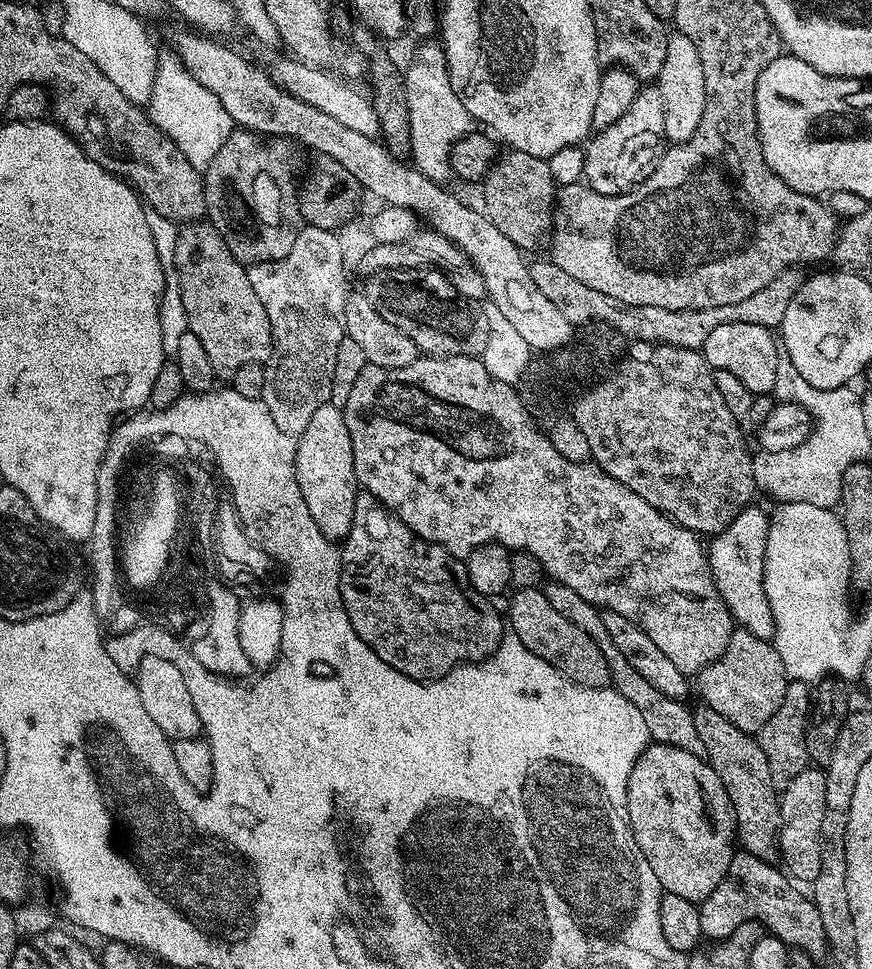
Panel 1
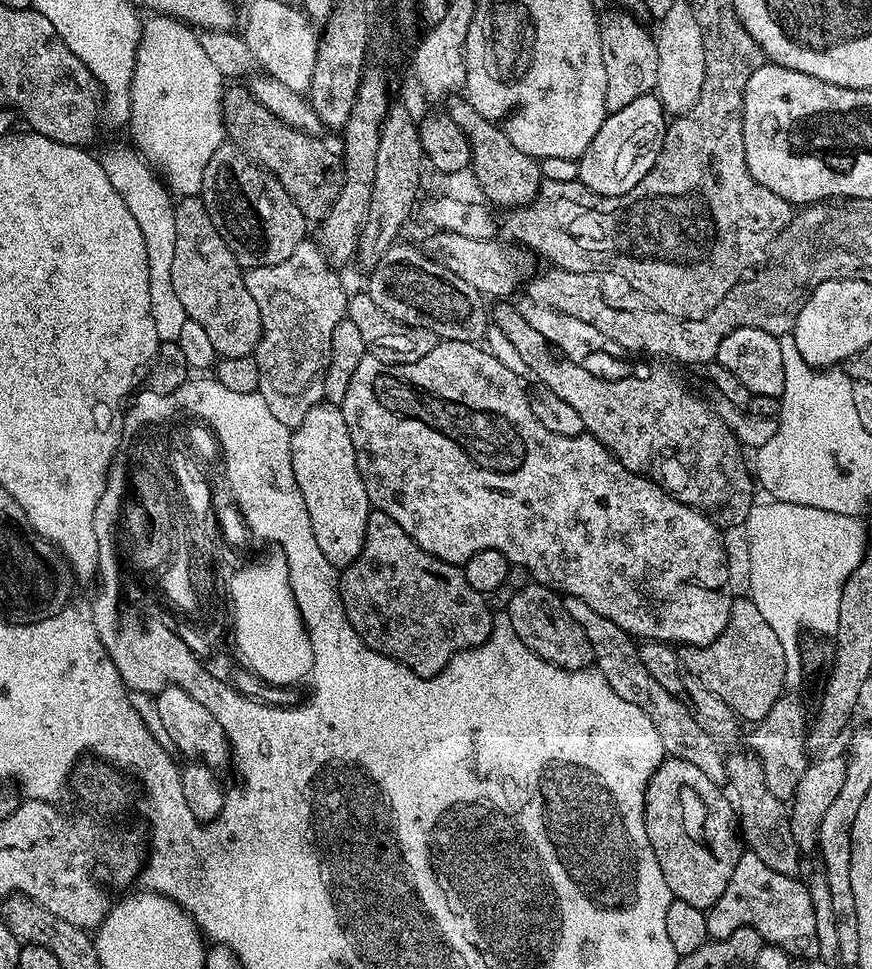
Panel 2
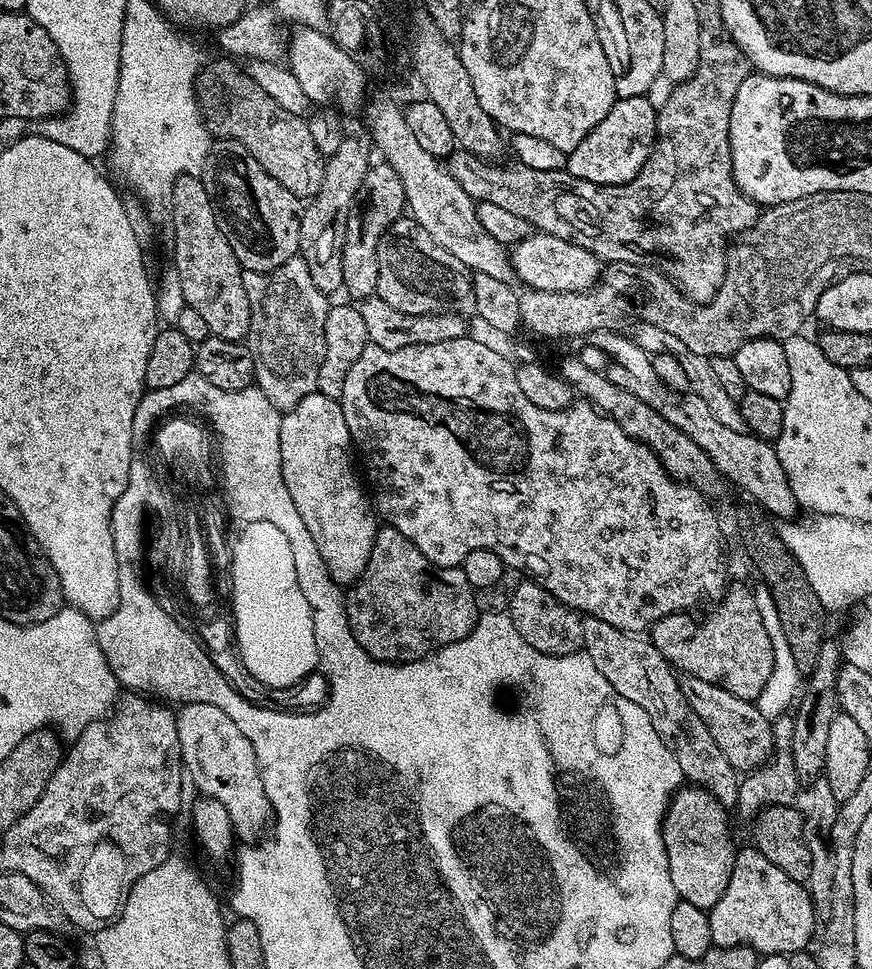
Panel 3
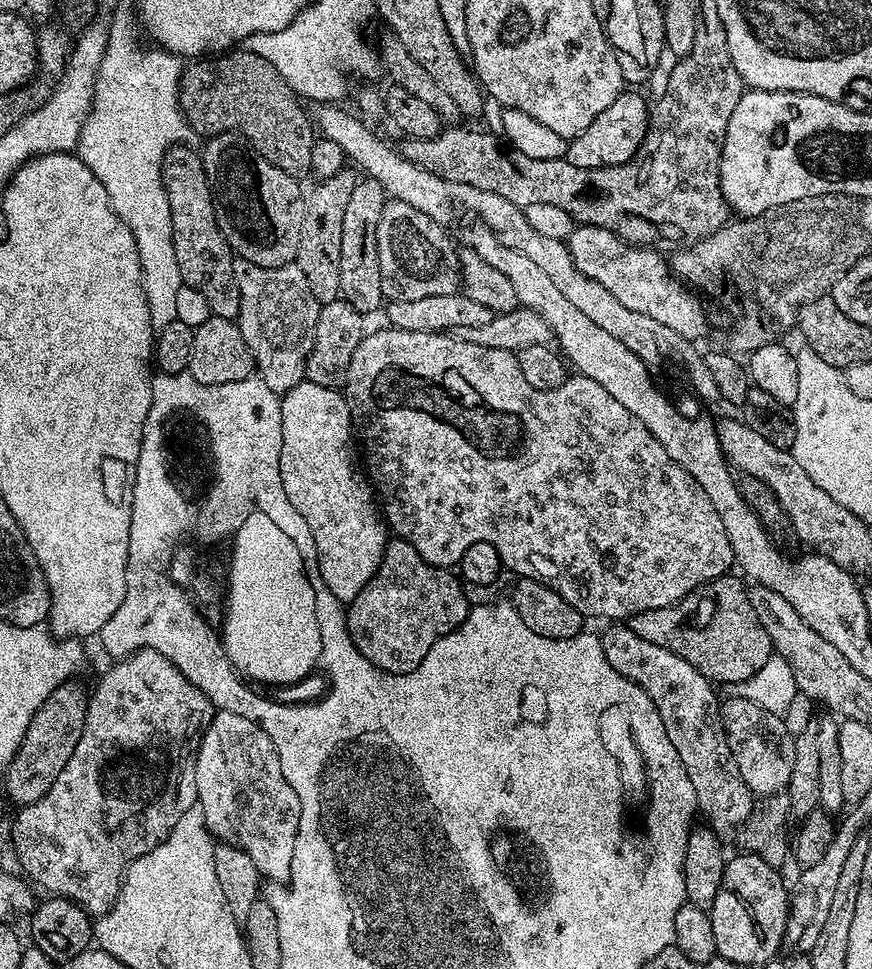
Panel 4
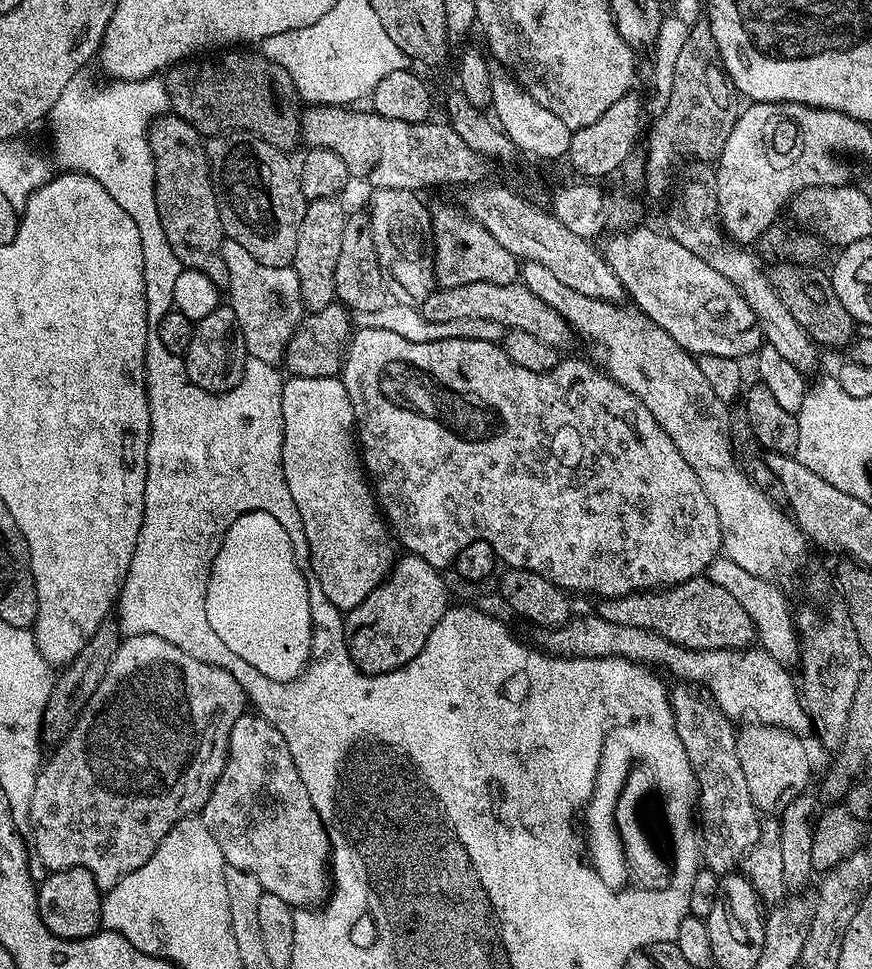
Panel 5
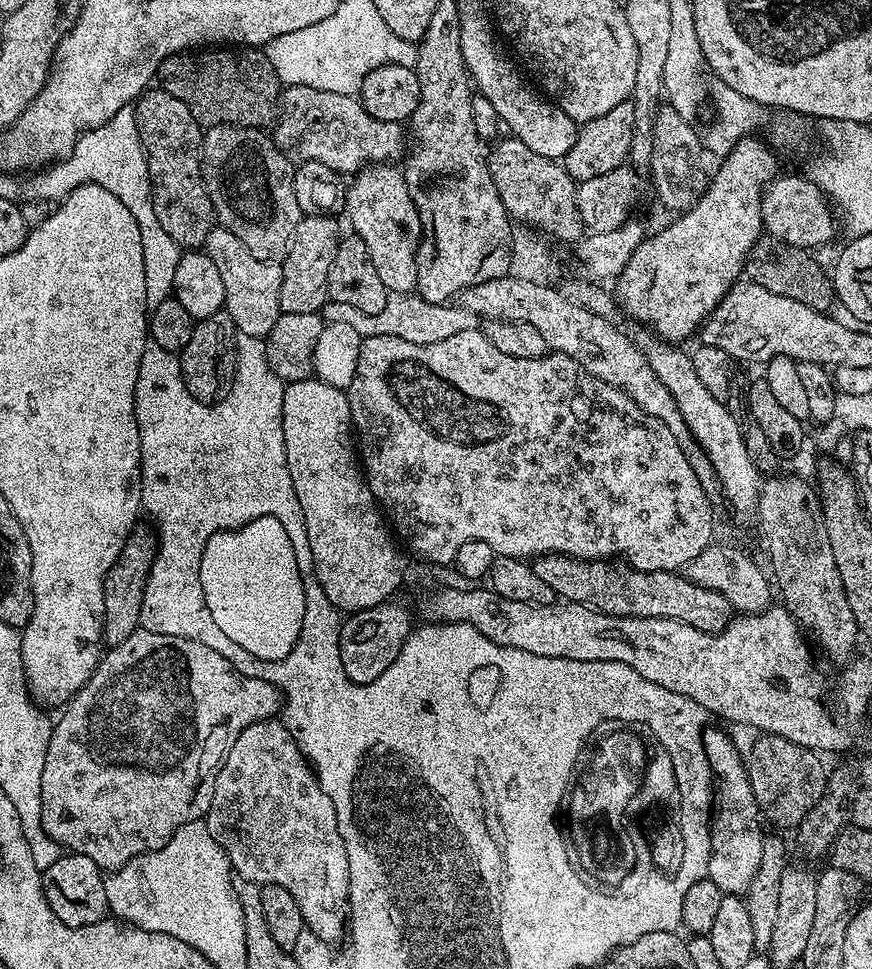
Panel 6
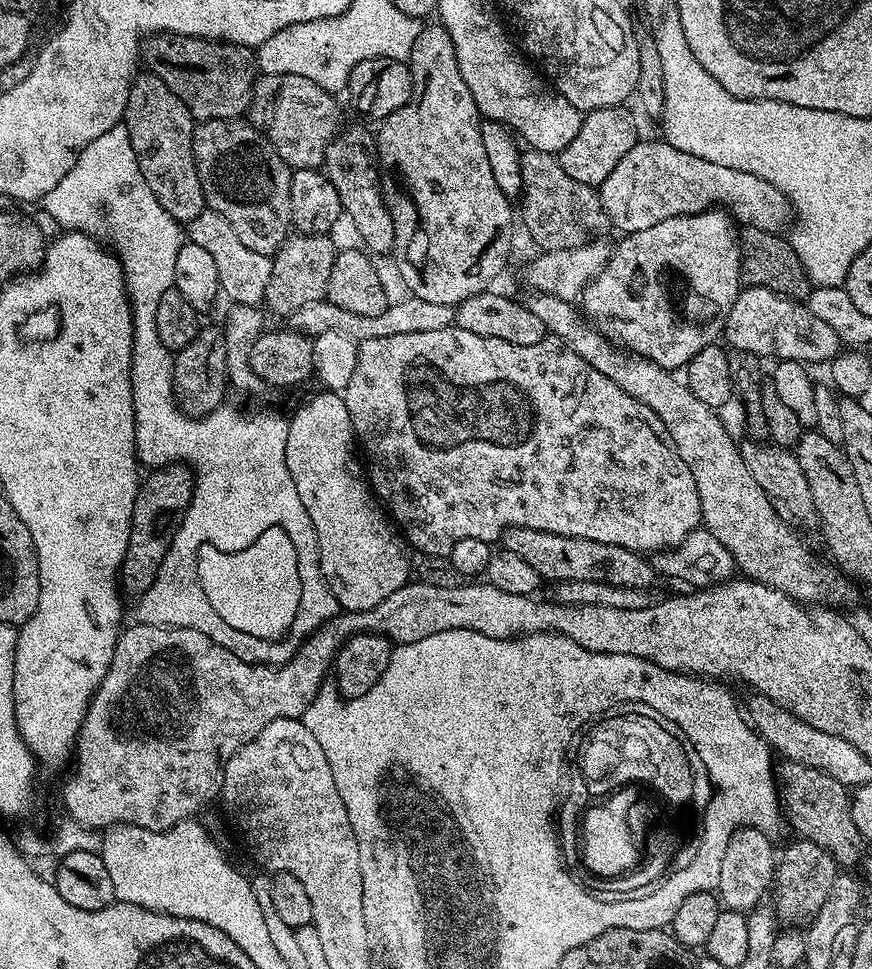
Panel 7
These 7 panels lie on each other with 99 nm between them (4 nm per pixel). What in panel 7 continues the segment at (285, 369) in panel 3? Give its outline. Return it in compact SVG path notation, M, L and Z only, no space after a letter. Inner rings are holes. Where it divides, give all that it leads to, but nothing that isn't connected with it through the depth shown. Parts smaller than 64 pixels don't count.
M206 210L198 214L198 218L187 221L186 240L187 243L203 246L214 257L214 263L218 265L220 291L225 297L228 295L233 300L233 305L264 304L266 286L272 277L272 256L258 254L258 250L250 250L250 246L238 239L234 226L230 226L230 222L222 218L222 214Z

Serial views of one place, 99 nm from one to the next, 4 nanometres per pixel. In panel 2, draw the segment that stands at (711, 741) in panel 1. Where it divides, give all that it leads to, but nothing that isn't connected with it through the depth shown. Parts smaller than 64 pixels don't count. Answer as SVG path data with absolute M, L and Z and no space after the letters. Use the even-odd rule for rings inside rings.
M751 750L732 753L729 751L724 757L724 765L728 775L727 787L734 796L736 791L734 807L738 813L738 827L747 851L758 854L758 858L762 858L762 862L766 862L770 870L778 870L778 874L796 876L799 873L802 853L788 821L790 808L785 801L770 794L766 778L760 769L760 759Z

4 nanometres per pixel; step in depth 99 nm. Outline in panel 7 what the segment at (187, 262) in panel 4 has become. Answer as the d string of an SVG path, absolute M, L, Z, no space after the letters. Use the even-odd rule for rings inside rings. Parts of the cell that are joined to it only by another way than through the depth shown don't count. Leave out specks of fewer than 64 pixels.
M145 71L132 81L122 123L130 134L138 166L162 210L181 222L198 218L198 214L206 211L206 201L192 145L194 121L182 98L171 92L162 78Z

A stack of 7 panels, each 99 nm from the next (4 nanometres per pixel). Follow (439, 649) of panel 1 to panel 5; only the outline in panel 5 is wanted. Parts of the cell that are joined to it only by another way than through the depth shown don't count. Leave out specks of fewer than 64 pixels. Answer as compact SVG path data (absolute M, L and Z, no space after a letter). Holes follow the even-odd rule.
M401 555L384 583L345 615L344 637L350 658L370 676L406 666L426 646L426 638L449 607L450 593L441 569L417 556Z

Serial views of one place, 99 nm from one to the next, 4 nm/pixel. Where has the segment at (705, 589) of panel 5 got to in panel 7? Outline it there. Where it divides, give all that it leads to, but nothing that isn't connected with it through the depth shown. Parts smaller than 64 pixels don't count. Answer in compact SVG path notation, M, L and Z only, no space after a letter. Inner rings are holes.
M505 528L502 533L503 551L513 552L522 558L526 558L529 566L538 570L541 581L559 582L561 580L573 580L574 582L604 582L613 584L619 588L651 589L651 584L658 580L657 573L647 559L641 558L637 553L622 546L594 542L590 538L570 538L562 534L550 534L546 530L530 530L529 528Z

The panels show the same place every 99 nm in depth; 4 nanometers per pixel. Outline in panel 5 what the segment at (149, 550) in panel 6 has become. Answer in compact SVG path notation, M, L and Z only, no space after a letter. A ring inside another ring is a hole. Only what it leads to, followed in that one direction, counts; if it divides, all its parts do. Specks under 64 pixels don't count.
M112 618L105 620L102 626L98 626L98 630L90 638L90 642L86 642L86 646L82 646L79 654L71 662L63 665L61 672L64 673L61 676L59 673L53 679L49 700L46 702L44 711L44 727L42 729L42 736L49 740L49 745L59 744L68 735L68 731L75 726L76 719L82 714L86 702L90 702L94 690L98 690L98 682L102 682L102 678L106 678L106 670L110 667L110 662L118 650L121 639L122 633L117 621Z

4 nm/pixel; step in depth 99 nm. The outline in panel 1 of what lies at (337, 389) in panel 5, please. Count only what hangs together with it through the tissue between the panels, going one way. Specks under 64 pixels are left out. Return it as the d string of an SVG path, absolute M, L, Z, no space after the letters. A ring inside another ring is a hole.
M331 402L318 406L318 411L310 417L310 422L307 424L306 430L302 430L296 440L296 481L298 482L298 490L302 490L302 498L306 498L306 507L310 509L310 518L314 518L314 522L318 522L318 530L322 530L322 534L326 534L329 540L333 542L343 541L350 530L350 522L354 522L354 502L356 501L358 485L356 475L354 474L354 450L350 442L350 430L346 430L346 418L343 411L335 408Z

